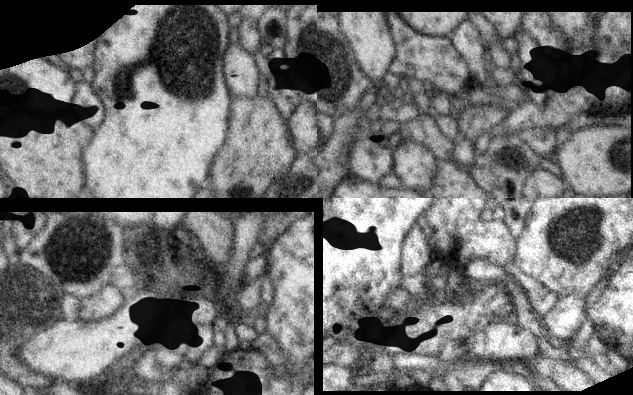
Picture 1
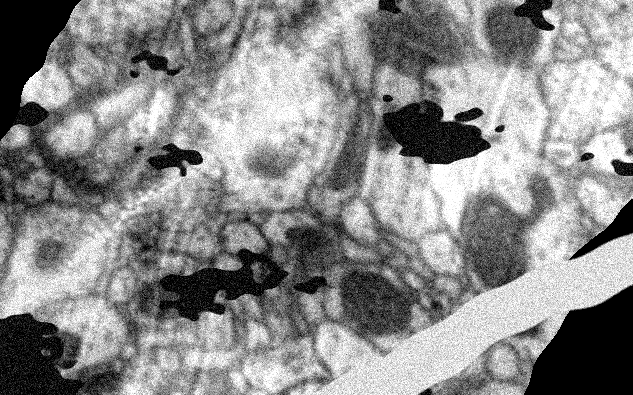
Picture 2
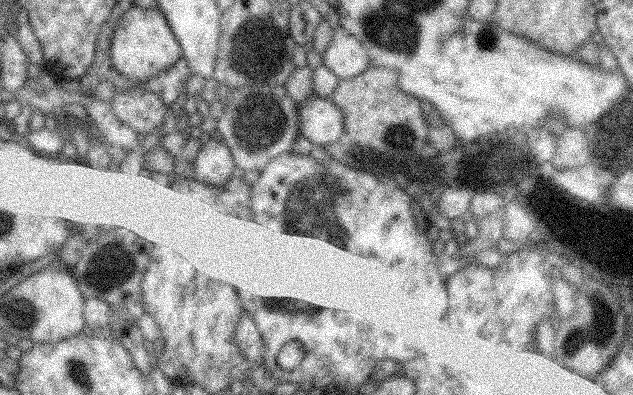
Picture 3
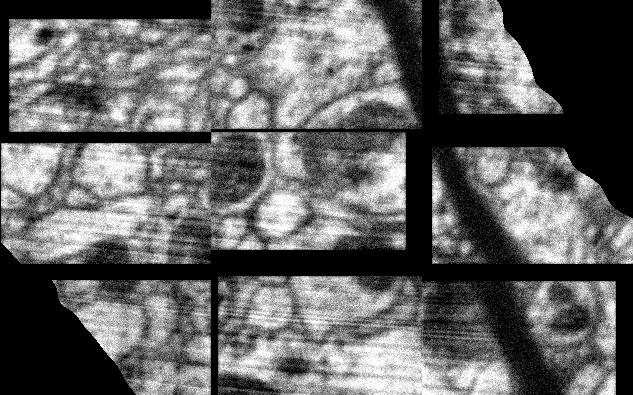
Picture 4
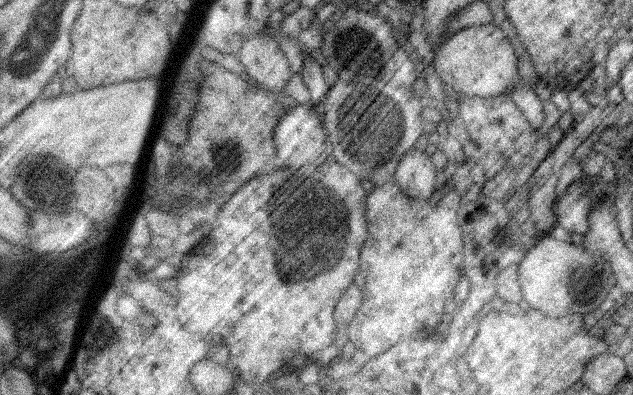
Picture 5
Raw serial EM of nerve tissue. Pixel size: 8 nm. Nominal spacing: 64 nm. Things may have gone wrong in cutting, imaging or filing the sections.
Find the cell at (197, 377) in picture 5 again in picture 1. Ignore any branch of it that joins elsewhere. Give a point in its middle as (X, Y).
(329, 381)

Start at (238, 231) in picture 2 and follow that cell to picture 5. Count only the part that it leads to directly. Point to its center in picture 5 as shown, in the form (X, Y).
(417, 175)

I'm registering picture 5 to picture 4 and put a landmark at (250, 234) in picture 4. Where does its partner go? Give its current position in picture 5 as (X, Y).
(307, 98)

